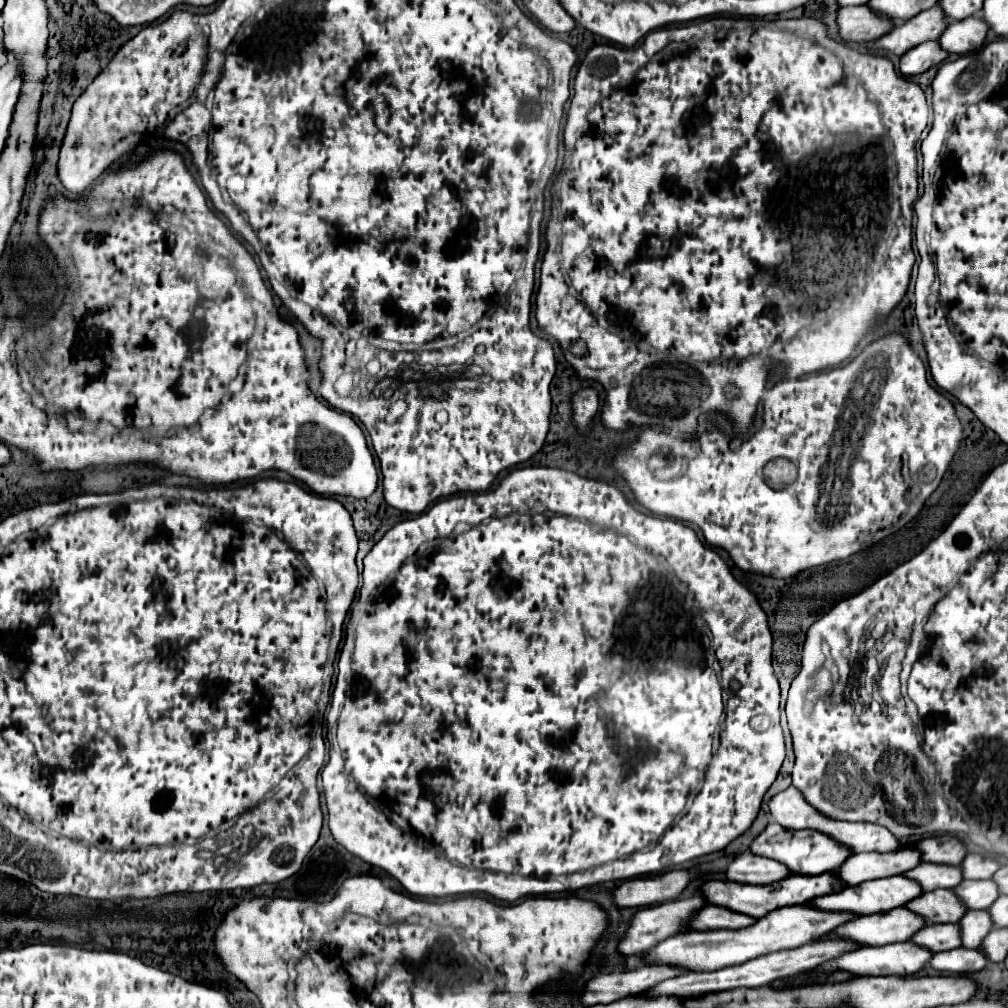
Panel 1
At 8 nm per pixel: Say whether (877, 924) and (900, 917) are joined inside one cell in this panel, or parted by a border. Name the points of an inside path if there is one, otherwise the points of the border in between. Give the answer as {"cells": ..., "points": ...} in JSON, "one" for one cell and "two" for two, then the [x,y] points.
{"cells":"one","points":[[888,920]]}

